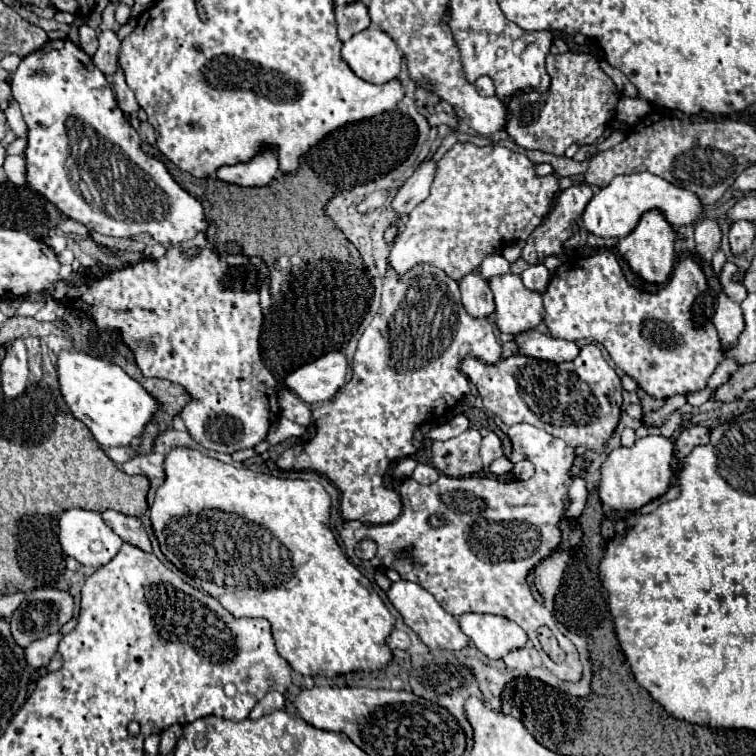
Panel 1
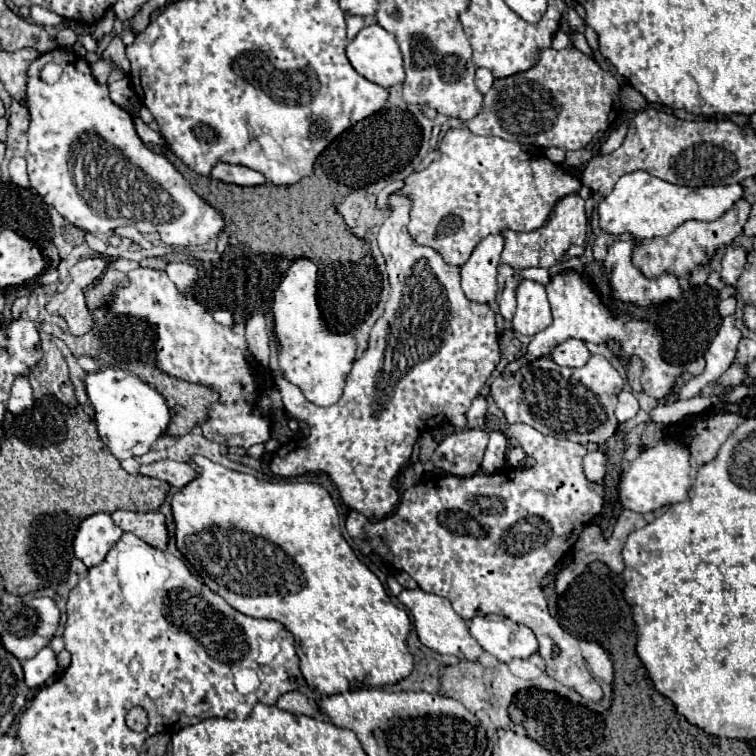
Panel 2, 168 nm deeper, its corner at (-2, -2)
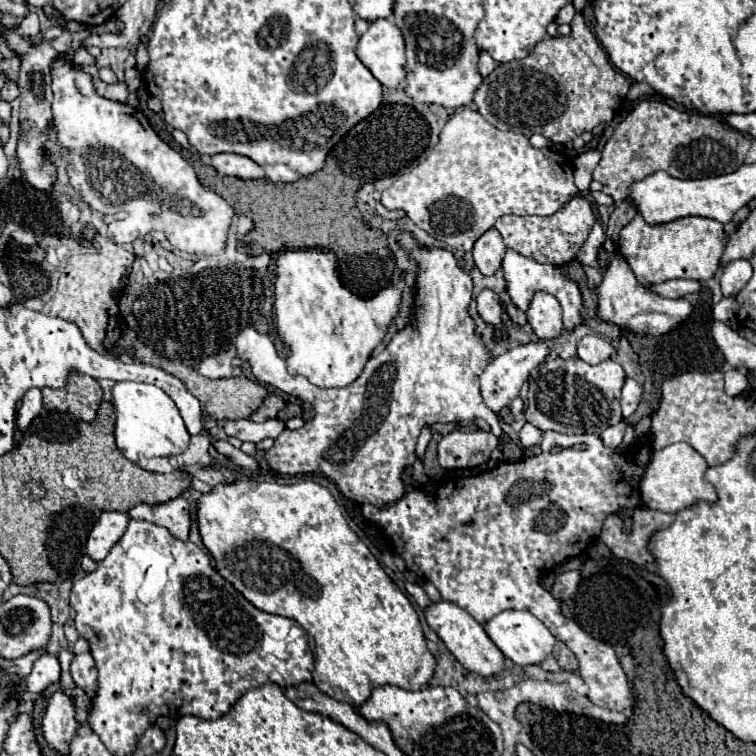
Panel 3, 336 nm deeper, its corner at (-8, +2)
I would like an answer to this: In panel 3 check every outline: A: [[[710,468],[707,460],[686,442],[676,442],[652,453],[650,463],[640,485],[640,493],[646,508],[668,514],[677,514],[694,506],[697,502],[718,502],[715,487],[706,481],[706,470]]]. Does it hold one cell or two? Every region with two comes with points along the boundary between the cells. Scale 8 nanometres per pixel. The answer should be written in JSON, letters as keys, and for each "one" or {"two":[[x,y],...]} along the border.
{"A":"one"}

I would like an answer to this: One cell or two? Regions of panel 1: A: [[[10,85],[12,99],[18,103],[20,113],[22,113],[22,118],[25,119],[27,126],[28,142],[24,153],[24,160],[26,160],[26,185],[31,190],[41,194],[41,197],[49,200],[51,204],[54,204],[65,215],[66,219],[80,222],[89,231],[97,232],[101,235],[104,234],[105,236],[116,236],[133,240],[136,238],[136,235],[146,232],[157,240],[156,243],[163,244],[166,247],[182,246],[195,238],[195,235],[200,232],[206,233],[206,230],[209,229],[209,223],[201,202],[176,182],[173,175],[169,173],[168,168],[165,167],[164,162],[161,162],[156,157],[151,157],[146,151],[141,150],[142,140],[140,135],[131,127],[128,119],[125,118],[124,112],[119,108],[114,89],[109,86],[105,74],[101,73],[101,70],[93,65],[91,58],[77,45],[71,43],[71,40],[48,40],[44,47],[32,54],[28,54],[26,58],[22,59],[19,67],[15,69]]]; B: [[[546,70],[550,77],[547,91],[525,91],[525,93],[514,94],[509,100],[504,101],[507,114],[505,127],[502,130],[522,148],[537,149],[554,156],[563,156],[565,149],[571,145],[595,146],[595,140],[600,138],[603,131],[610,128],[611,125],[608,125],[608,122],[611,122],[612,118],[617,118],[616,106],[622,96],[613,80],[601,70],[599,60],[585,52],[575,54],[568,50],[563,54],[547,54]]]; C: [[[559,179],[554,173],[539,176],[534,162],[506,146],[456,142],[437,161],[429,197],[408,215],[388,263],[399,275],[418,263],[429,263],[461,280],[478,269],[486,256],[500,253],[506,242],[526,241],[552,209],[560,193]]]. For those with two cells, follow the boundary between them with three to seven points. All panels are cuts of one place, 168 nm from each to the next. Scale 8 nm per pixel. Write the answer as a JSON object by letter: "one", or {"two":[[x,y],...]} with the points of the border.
{"A":"one","B":"one","C":"one"}

